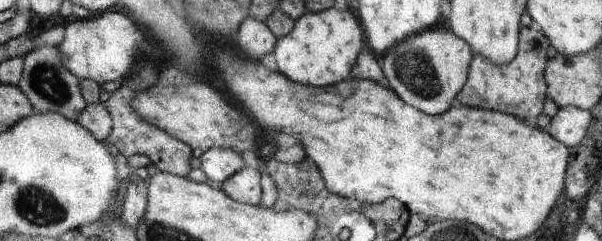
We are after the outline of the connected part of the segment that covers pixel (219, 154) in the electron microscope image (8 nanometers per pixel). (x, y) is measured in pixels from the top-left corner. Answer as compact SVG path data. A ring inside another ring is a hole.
M210 148L203 151L199 159L200 169L207 179L216 183L224 183L232 174L245 166L242 153L232 148Z

